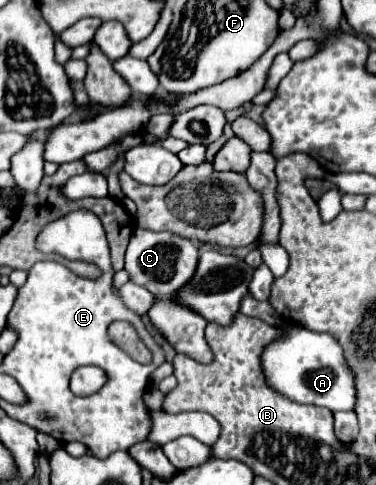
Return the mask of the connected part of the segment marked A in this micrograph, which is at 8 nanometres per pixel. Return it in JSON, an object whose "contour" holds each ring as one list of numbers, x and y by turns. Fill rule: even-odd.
{"contour":[[281,324,284,338,268,344,261,355,262,370,268,386,298,404,328,408,330,412,354,410,354,376,348,370,342,348,334,336,312,332,304,326]]}

